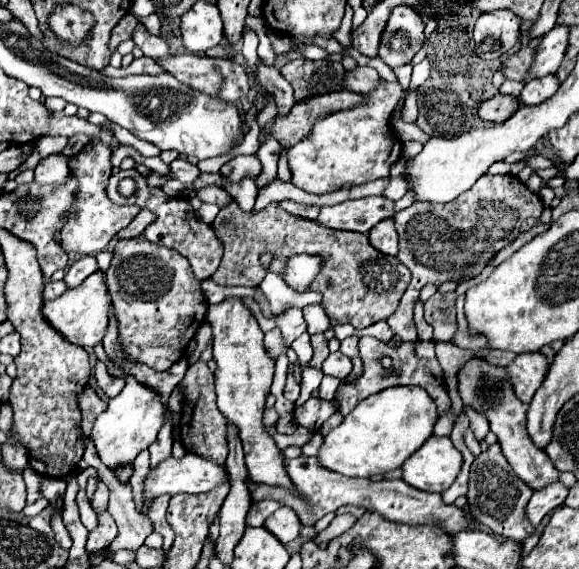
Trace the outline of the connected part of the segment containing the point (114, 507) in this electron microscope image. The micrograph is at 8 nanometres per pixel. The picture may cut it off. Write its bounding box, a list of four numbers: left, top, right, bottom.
[83,437,153,551]

